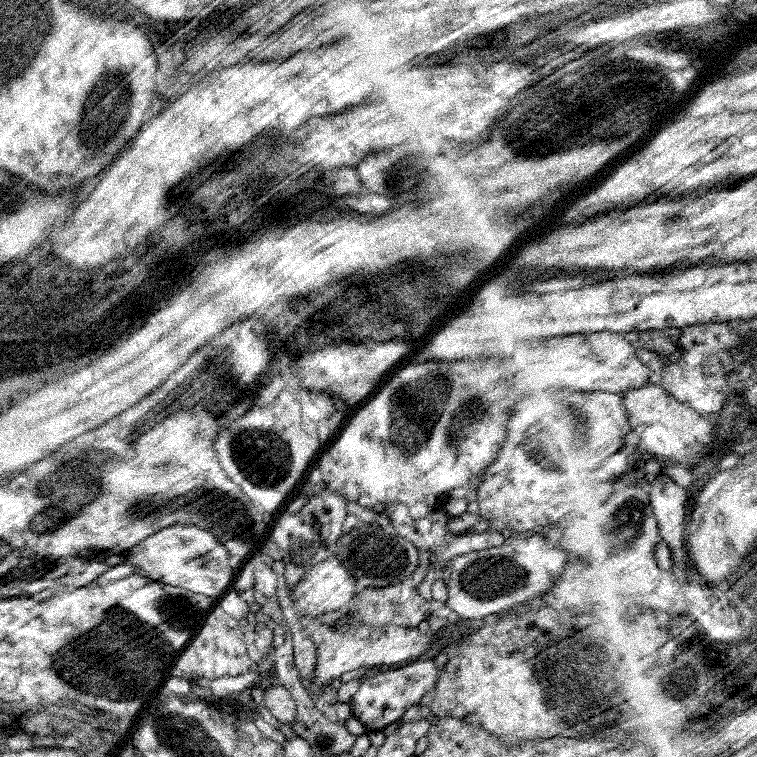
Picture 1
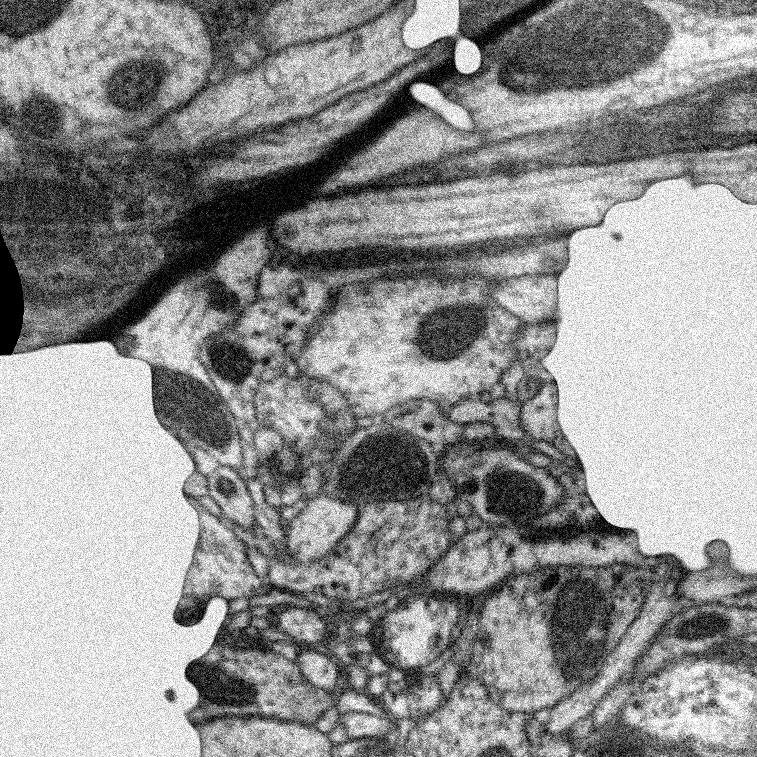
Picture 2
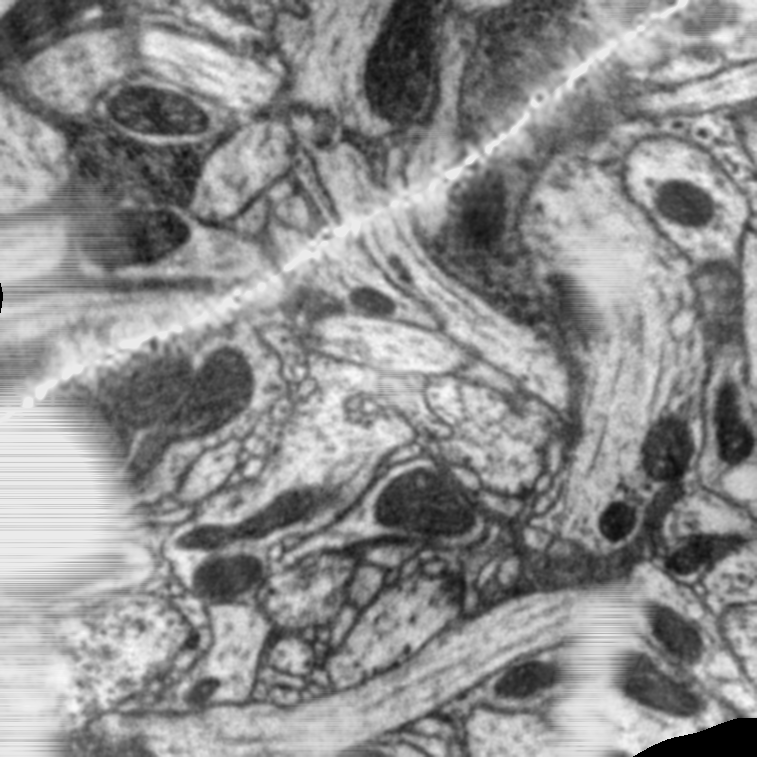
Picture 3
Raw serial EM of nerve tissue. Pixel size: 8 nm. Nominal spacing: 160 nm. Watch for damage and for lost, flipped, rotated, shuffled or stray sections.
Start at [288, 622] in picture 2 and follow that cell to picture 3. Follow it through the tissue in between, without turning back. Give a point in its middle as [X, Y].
[293, 655]

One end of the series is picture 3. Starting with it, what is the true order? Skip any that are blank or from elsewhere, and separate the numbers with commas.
3, 2, 1

